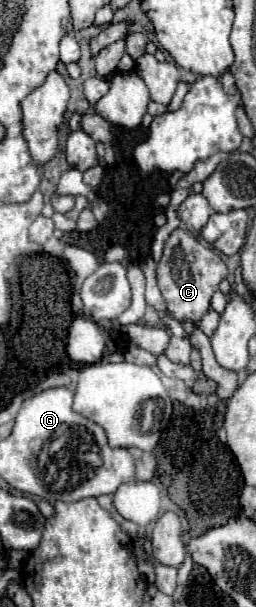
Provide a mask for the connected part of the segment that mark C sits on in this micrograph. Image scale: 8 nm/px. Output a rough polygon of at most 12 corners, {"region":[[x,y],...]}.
{"region":[[176,228],[158,286],[176,320],[198,322],[228,274],[220,254]]}

